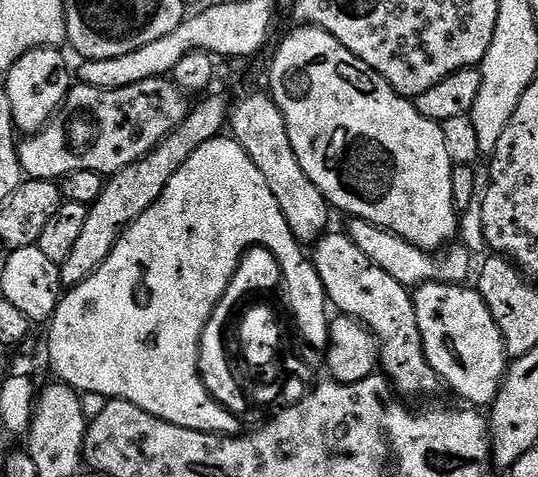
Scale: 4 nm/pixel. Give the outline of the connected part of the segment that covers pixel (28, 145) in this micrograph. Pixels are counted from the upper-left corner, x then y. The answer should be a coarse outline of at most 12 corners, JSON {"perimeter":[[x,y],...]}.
{"perimeter":[[170,76],[75,83],[18,142],[32,181],[110,175],[187,118]]}

